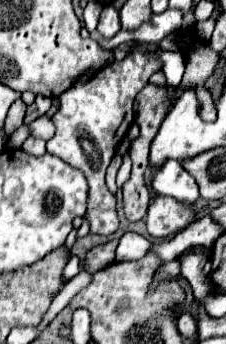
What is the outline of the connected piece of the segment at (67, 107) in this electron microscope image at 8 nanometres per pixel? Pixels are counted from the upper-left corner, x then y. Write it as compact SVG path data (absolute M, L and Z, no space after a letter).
M139 44L131 54L125 56L123 62L107 64L105 68L95 72L85 86L75 84L73 88L69 88L69 92L63 92L59 96L61 108L51 118L55 124L55 136L47 140L47 152L83 170L89 182L87 216L91 222L91 232L95 234L113 234L119 226L115 212L115 196L107 190L105 170L111 158L115 156L119 142L127 136L135 120L135 96L147 86L149 76L161 70L161 62L143 52L145 48Z

